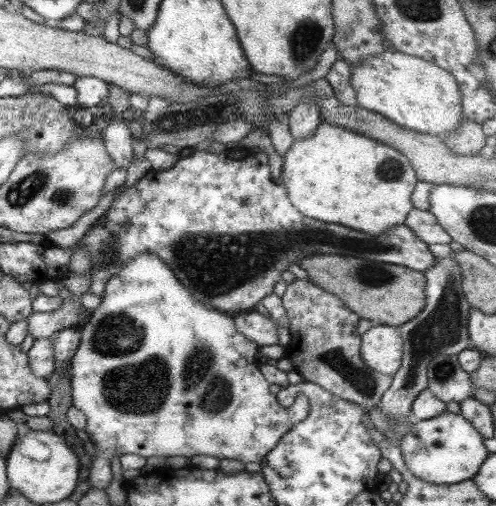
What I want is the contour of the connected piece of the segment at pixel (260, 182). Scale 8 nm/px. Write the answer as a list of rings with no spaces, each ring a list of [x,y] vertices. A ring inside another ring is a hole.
[[[241,147],[225,149],[222,153],[220,152],[217,154],[211,154],[209,151],[195,151],[191,156],[179,159],[178,162],[169,170],[148,171],[142,178],[129,186],[129,188],[120,190],[117,195],[113,196],[110,204],[107,205],[108,210],[101,216],[102,224],[93,223],[76,244],[75,248],[77,249],[87,249],[90,254],[89,260],[92,260],[92,266],[90,268],[90,292],[100,297],[107,279],[113,278],[113,274],[117,274],[117,270],[119,270],[127,260],[131,262],[131,258],[136,254],[147,251],[149,253],[156,254],[161,262],[165,262],[165,266],[171,270],[173,276],[189,291],[189,294],[191,294],[195,300],[198,300],[203,304],[203,306],[229,315],[236,314],[231,316],[235,330],[243,334],[243,336],[251,340],[251,342],[262,347],[269,344],[278,344],[278,336],[276,326],[273,325],[273,320],[265,314],[257,313],[257,311],[254,310],[255,304],[273,290],[273,285],[277,280],[279,280],[279,278],[281,278],[281,273],[287,270],[291,263],[298,265],[299,260],[303,260],[303,258],[311,256],[312,254],[343,254],[348,257],[359,257],[375,263],[405,266],[407,269],[412,269],[417,273],[423,273],[425,270],[433,267],[433,263],[435,263],[436,258],[433,257],[427,249],[427,244],[422,240],[419,240],[403,223],[392,226],[391,228],[384,230],[381,234],[373,236],[345,228],[341,225],[313,220],[312,218],[309,218],[295,210],[288,200],[284,186],[279,183],[273,183],[273,180],[269,177],[270,173],[267,156],[257,148],[246,149]],[[103,249],[109,249],[114,256],[114,258],[111,258],[109,263],[105,263],[105,261],[103,261]]]

